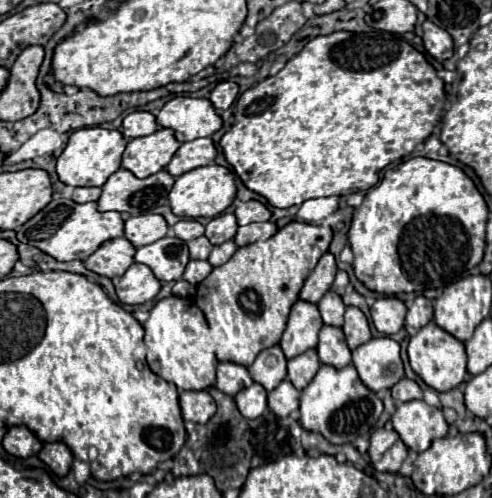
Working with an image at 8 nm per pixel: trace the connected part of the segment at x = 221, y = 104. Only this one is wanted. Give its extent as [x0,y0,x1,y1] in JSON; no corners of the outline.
[210,80,238,110]

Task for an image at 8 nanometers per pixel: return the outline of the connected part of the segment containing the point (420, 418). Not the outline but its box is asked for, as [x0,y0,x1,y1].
[392,400,448,452]

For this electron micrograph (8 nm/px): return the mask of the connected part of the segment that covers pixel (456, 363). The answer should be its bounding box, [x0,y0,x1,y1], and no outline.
[408,322,466,392]

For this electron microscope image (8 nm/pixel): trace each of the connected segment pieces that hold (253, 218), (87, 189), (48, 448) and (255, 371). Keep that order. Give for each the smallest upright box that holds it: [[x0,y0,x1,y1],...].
[[234,200,272,226],[72,186,100,202],[40,442,72,478],[248,346,286,392]]

